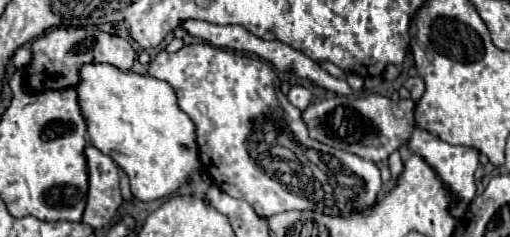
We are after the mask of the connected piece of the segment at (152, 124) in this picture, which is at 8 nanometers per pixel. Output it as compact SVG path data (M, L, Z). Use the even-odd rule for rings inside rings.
M91 63L81 69L81 81L75 89L93 147L109 155L129 175L135 199L163 199L187 185L193 173L201 173L195 123L179 109L169 83L149 75L125 73L107 63Z

